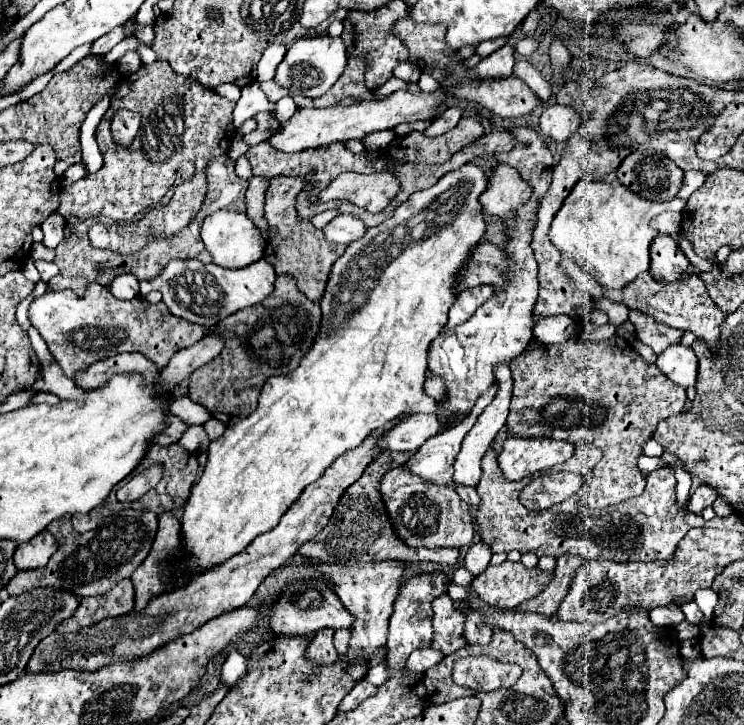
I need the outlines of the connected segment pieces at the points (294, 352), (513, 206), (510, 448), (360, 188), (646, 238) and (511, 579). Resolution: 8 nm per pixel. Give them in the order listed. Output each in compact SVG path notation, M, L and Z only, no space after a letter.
M280 274L276 278L274 292L262 304L240 310L218 324L214 332L226 338L226 346L214 362L198 368L190 376L188 396L224 424L228 424L232 418L238 422L250 416L256 410L266 378L274 374L288 374L298 368L300 360L318 336L320 320L320 306L298 290L292 276Z
M498 162L492 168L486 190L480 196L480 204L488 214L500 216L502 224L508 226L514 210L518 210L530 198L530 194L530 184L522 182L520 174L512 166Z
M510 436L498 456L498 464L508 480L522 480L556 464L564 464L570 454L574 454L574 444L570 442Z
M382 170L378 174L346 172L334 178L318 194L318 200L348 200L368 212L382 212L398 194L398 188L400 182L394 178L390 170Z
M582 180L574 184L564 206L554 216L550 240L562 256L592 274L600 286L620 290L640 272L650 270L650 244L658 234L650 228L650 220L668 208L670 202L650 202L622 184Z
M502 562L500 566L488 566L482 574L478 574L474 580L472 580L472 590L488 604L488 606L494 606L494 608L500 608L500 610L512 610L516 608L518 604L530 600L530 598L536 598L552 580L554 572L544 572L544 570L538 570L536 568L526 568L522 562Z

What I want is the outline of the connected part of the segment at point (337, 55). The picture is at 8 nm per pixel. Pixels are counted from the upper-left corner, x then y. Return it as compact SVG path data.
M332 36L302 38L302 40L296 40L288 48L288 54L282 60L282 64L278 66L274 80L280 86L292 90L294 94L316 98L316 96L322 96L326 90L330 90L330 86L344 72L344 66L346 66L346 46L340 36L338 38L332 38Z

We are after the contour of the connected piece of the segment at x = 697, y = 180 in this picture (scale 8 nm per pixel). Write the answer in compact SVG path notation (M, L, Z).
M694 170L686 172L684 174L684 180L682 180L682 190L678 192L678 198L688 198L702 184L702 178L704 176L706 176L704 172L694 172Z

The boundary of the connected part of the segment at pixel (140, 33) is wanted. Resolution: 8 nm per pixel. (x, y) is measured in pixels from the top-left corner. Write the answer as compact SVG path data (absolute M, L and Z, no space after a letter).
M134 24L134 28L136 28L134 36L140 38L146 46L152 46L152 42L154 42L154 30L152 30L152 26L142 26L142 30L140 30L140 26Z

